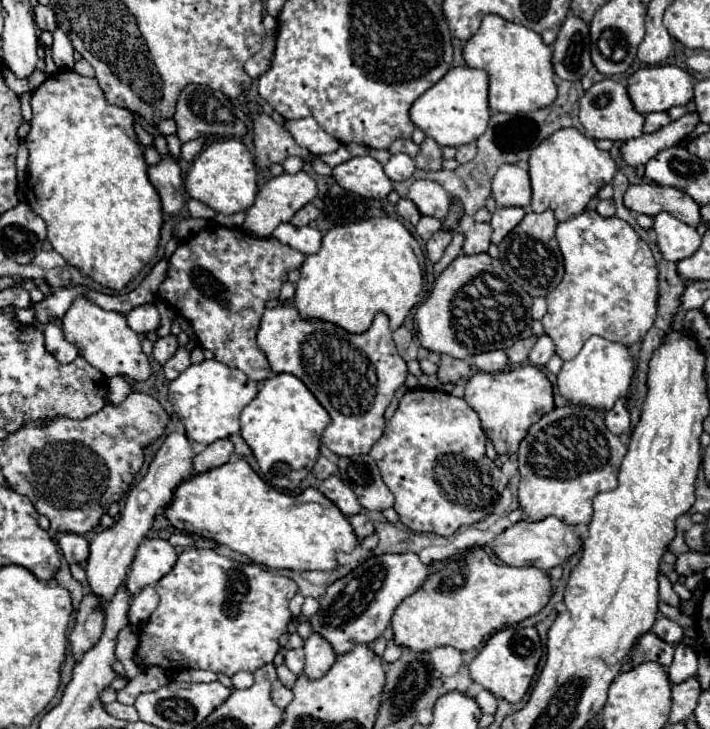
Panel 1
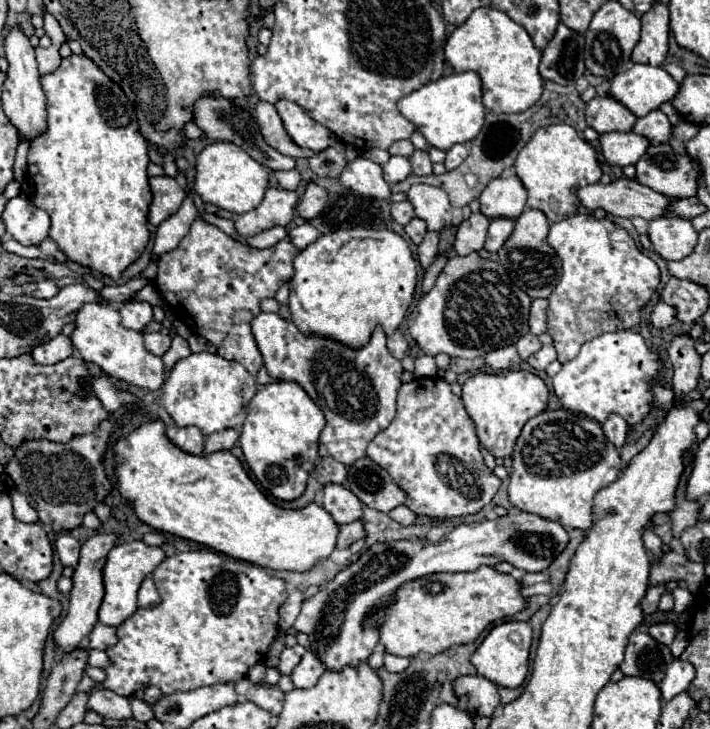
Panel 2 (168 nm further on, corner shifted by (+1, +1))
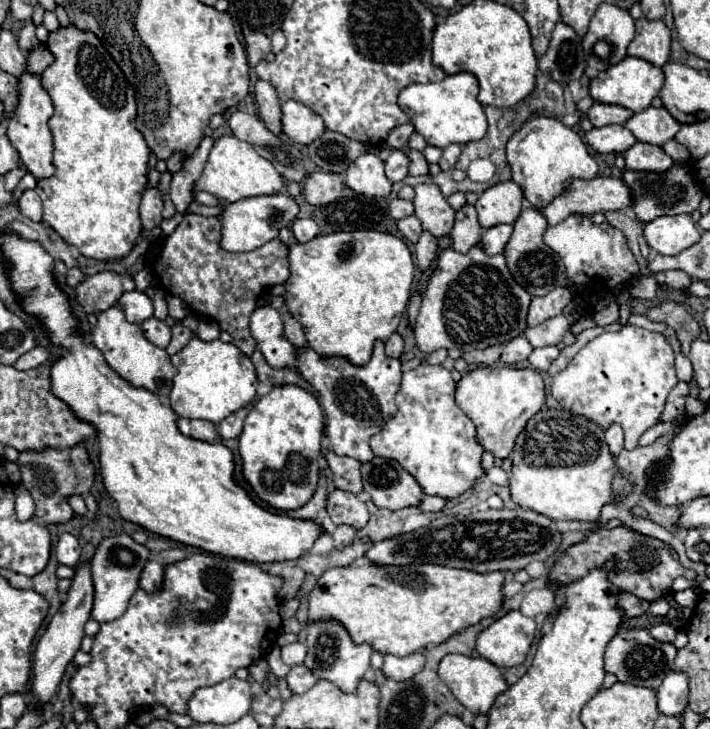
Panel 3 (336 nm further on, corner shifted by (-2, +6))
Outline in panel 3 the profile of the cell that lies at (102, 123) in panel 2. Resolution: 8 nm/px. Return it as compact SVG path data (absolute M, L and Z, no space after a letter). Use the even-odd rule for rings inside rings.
M74 25L58 27L48 35L48 51L54 61L40 75L40 83L54 103L54 115L48 127L54 135L54 167L56 173L50 179L38 181L38 195L44 203L42 219L68 243L80 249L88 259L122 259L130 253L140 237L142 225L138 219L140 197L146 189L148 157L150 149L136 129L136 99L122 69L106 51L102 41L88 31Z

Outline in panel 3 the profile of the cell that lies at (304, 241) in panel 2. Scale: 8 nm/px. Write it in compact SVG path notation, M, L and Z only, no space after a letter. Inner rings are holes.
M296 219L292 223L292 233L296 237L296 241L310 241L318 235L318 225L314 223L314 219Z

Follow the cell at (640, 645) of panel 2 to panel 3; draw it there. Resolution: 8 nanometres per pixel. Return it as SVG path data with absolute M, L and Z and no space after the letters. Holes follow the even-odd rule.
M620 629L606 647L604 669L616 675L622 683L632 683L648 689L658 689L662 679L672 671L676 647L672 643L658 643L646 629Z

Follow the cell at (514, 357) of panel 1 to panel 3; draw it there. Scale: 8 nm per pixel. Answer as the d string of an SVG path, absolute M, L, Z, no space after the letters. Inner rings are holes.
M556 315L536 327L526 329L524 337L530 341L532 347L548 347L548 345L558 345L564 337L564 333L568 331L570 323L564 315Z

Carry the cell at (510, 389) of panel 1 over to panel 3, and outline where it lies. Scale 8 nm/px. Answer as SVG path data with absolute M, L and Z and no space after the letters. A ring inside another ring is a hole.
M476 367L456 383L456 405L476 427L476 441L494 457L506 459L526 421L544 405L544 381L534 369Z

